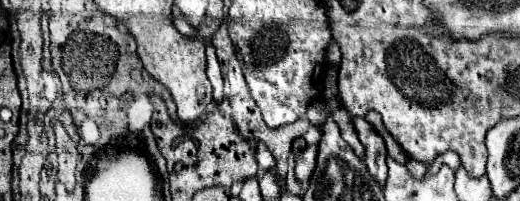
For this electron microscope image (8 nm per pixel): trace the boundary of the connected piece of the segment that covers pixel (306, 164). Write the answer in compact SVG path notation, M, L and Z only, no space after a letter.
M312 144L312 146L306 146L302 152L296 154L296 166L294 166L294 172L296 172L296 180L300 184L306 184L312 170L314 170L314 164L316 164L316 150L318 146Z

